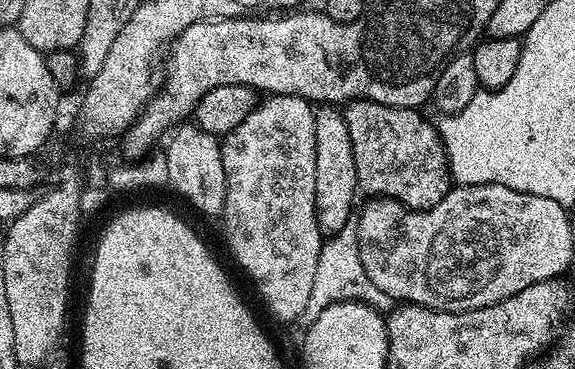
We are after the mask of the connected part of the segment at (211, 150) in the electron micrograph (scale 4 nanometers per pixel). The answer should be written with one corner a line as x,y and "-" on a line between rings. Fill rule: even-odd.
179,124
171,134
171,141
164,149
168,185
204,215
221,216
226,204
226,178
224,177
221,142
215,135
204,133
197,124

